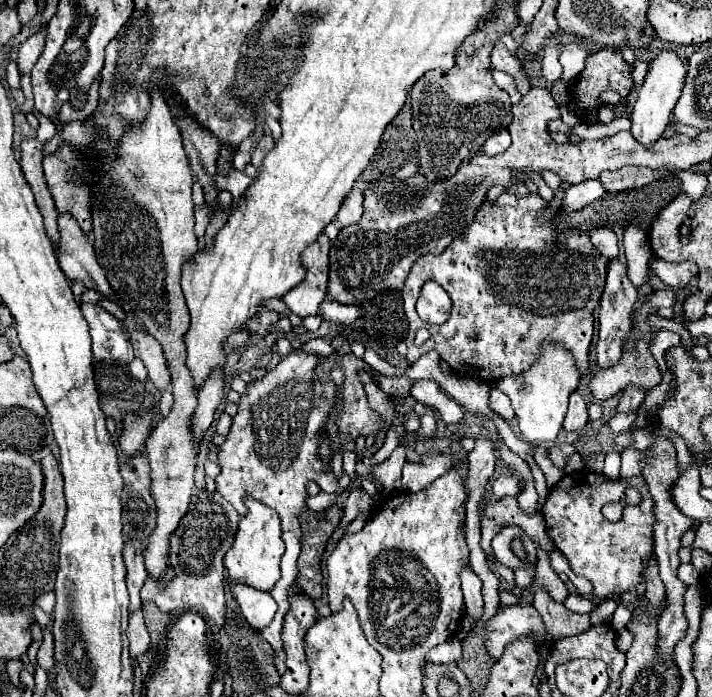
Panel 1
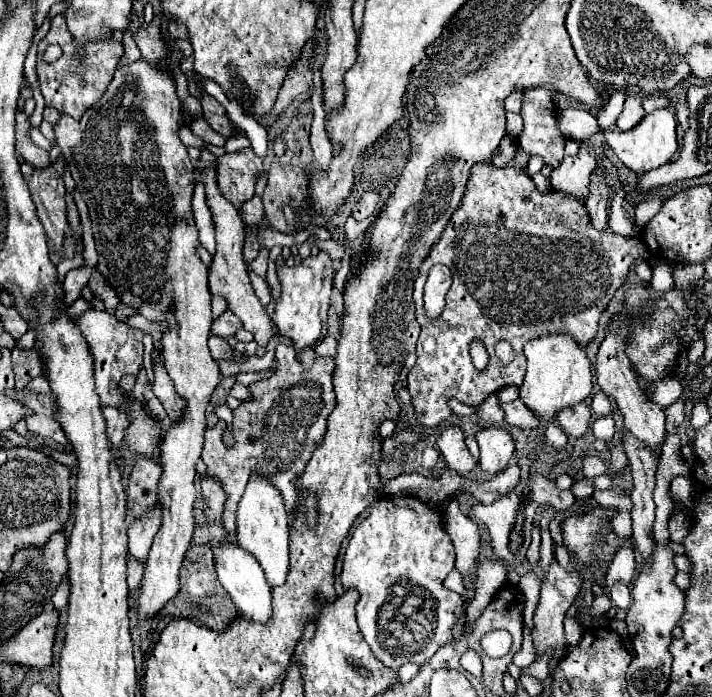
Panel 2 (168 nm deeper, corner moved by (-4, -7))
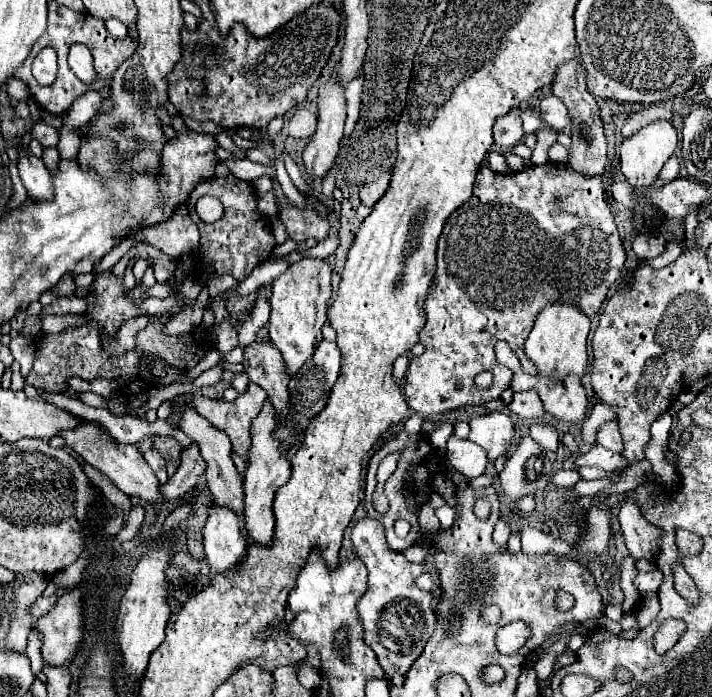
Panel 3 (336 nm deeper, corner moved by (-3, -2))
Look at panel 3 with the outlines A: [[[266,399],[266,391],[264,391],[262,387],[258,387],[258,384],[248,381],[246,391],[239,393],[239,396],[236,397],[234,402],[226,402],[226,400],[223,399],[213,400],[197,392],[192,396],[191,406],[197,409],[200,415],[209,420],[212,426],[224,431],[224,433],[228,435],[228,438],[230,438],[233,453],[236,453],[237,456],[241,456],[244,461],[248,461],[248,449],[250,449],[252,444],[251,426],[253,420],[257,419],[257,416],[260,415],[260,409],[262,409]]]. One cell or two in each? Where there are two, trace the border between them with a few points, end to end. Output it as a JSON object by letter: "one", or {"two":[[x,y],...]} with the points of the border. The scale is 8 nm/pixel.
{"A":"one"}

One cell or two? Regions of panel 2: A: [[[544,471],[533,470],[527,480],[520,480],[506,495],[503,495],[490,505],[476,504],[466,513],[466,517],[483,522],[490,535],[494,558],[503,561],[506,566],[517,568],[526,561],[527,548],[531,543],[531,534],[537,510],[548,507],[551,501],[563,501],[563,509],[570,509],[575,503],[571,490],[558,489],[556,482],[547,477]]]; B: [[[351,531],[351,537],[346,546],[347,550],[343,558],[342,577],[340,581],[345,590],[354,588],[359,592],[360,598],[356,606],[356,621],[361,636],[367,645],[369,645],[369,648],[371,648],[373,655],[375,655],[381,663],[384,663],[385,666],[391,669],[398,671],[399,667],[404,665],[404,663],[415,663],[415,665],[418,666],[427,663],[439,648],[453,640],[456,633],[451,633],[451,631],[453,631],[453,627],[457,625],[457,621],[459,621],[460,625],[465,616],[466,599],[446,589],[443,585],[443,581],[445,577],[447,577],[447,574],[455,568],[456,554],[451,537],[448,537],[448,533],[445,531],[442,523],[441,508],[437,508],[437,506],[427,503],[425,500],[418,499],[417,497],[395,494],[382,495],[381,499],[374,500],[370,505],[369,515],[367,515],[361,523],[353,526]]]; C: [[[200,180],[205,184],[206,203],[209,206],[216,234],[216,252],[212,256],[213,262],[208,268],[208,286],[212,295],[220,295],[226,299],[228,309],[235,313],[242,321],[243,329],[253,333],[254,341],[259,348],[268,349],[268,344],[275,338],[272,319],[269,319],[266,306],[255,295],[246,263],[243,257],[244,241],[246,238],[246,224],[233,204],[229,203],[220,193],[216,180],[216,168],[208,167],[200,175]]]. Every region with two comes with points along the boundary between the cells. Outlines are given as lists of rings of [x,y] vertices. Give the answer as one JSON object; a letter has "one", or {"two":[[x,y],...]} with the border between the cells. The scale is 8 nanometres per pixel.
{"A":"one","B":"one","C":"one"}

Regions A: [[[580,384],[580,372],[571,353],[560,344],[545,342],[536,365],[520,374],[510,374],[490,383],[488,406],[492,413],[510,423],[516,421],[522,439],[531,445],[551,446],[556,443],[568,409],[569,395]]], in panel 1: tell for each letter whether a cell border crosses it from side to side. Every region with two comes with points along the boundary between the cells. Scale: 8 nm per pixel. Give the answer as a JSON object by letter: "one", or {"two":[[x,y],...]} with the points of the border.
{"A":{"two":[[493,382],[509,398],[515,419]]}}

